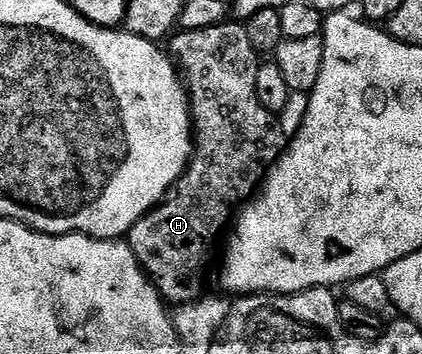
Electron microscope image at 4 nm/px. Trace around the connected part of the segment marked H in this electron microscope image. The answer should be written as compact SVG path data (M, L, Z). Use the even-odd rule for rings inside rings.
M232 24L206 27L200 33L180 31L171 38L170 53L182 70L188 90L194 130L194 156L164 200L145 217L138 219L138 223L134 223L126 235L136 262L154 282L161 298L173 306L188 305L201 296L200 281L192 276L203 267L208 248L215 243L216 236L224 228L229 228L237 210L259 190L269 169L286 148L286 134L282 131L277 114L266 111L266 107L258 103L254 82L258 76L258 67L262 64L261 58L251 45L245 26Z

